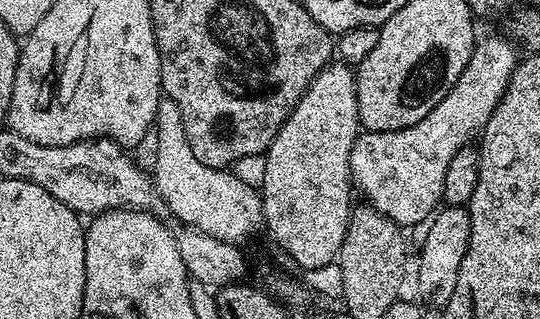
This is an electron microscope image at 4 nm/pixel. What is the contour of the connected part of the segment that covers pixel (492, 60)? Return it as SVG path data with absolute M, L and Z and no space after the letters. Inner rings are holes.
M500 36L477 39L466 70L462 70L446 98L442 98L422 122L393 132L364 130L356 137L350 154L355 191L359 195L361 192L371 207L389 216L395 224L423 225L441 207L442 181L446 179L450 158L454 158L458 150L469 147L477 134L483 133L484 123L504 97L518 63L518 48Z

